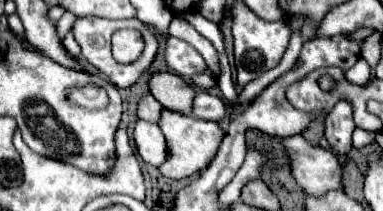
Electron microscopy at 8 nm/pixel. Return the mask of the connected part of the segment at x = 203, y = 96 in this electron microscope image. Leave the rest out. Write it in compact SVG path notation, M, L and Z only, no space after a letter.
M198 90L196 96L194 96L192 114L196 118L202 118L202 120L220 122L224 118L224 114L226 114L226 106L218 96L214 96L210 92L204 92L204 90Z

